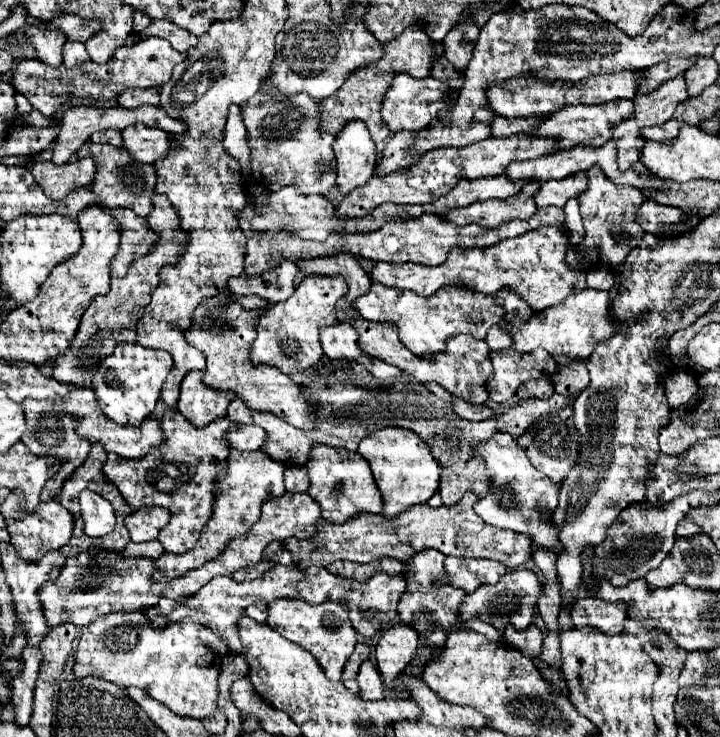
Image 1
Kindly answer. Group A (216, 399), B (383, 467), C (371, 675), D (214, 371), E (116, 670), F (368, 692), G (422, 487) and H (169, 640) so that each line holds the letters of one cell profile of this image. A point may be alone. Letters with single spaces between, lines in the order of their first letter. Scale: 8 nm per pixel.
A
B G
C F
D
E H

